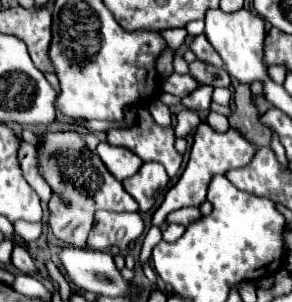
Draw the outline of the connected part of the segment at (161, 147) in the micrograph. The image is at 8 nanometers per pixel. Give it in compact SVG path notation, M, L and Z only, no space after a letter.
M139 106L139 118L129 130L109 130L107 142L113 146L129 148L143 162L161 162L169 178L179 172L183 162L183 156L173 146L173 126L159 126L149 114L147 106Z

